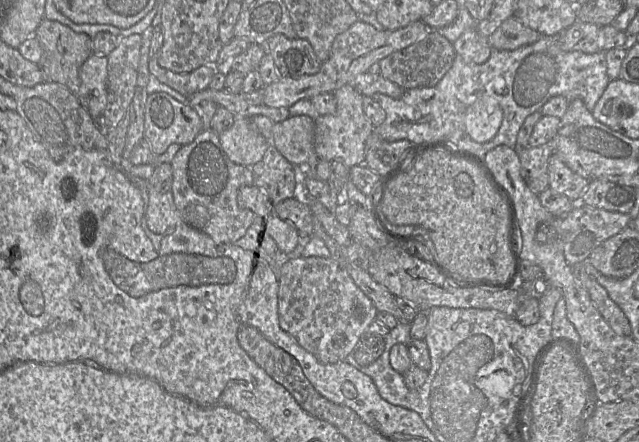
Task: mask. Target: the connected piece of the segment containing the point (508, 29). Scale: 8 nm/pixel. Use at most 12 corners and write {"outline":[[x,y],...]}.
{"outline":[[517,17],[506,19],[488,38],[493,49],[511,51],[541,35]]}

